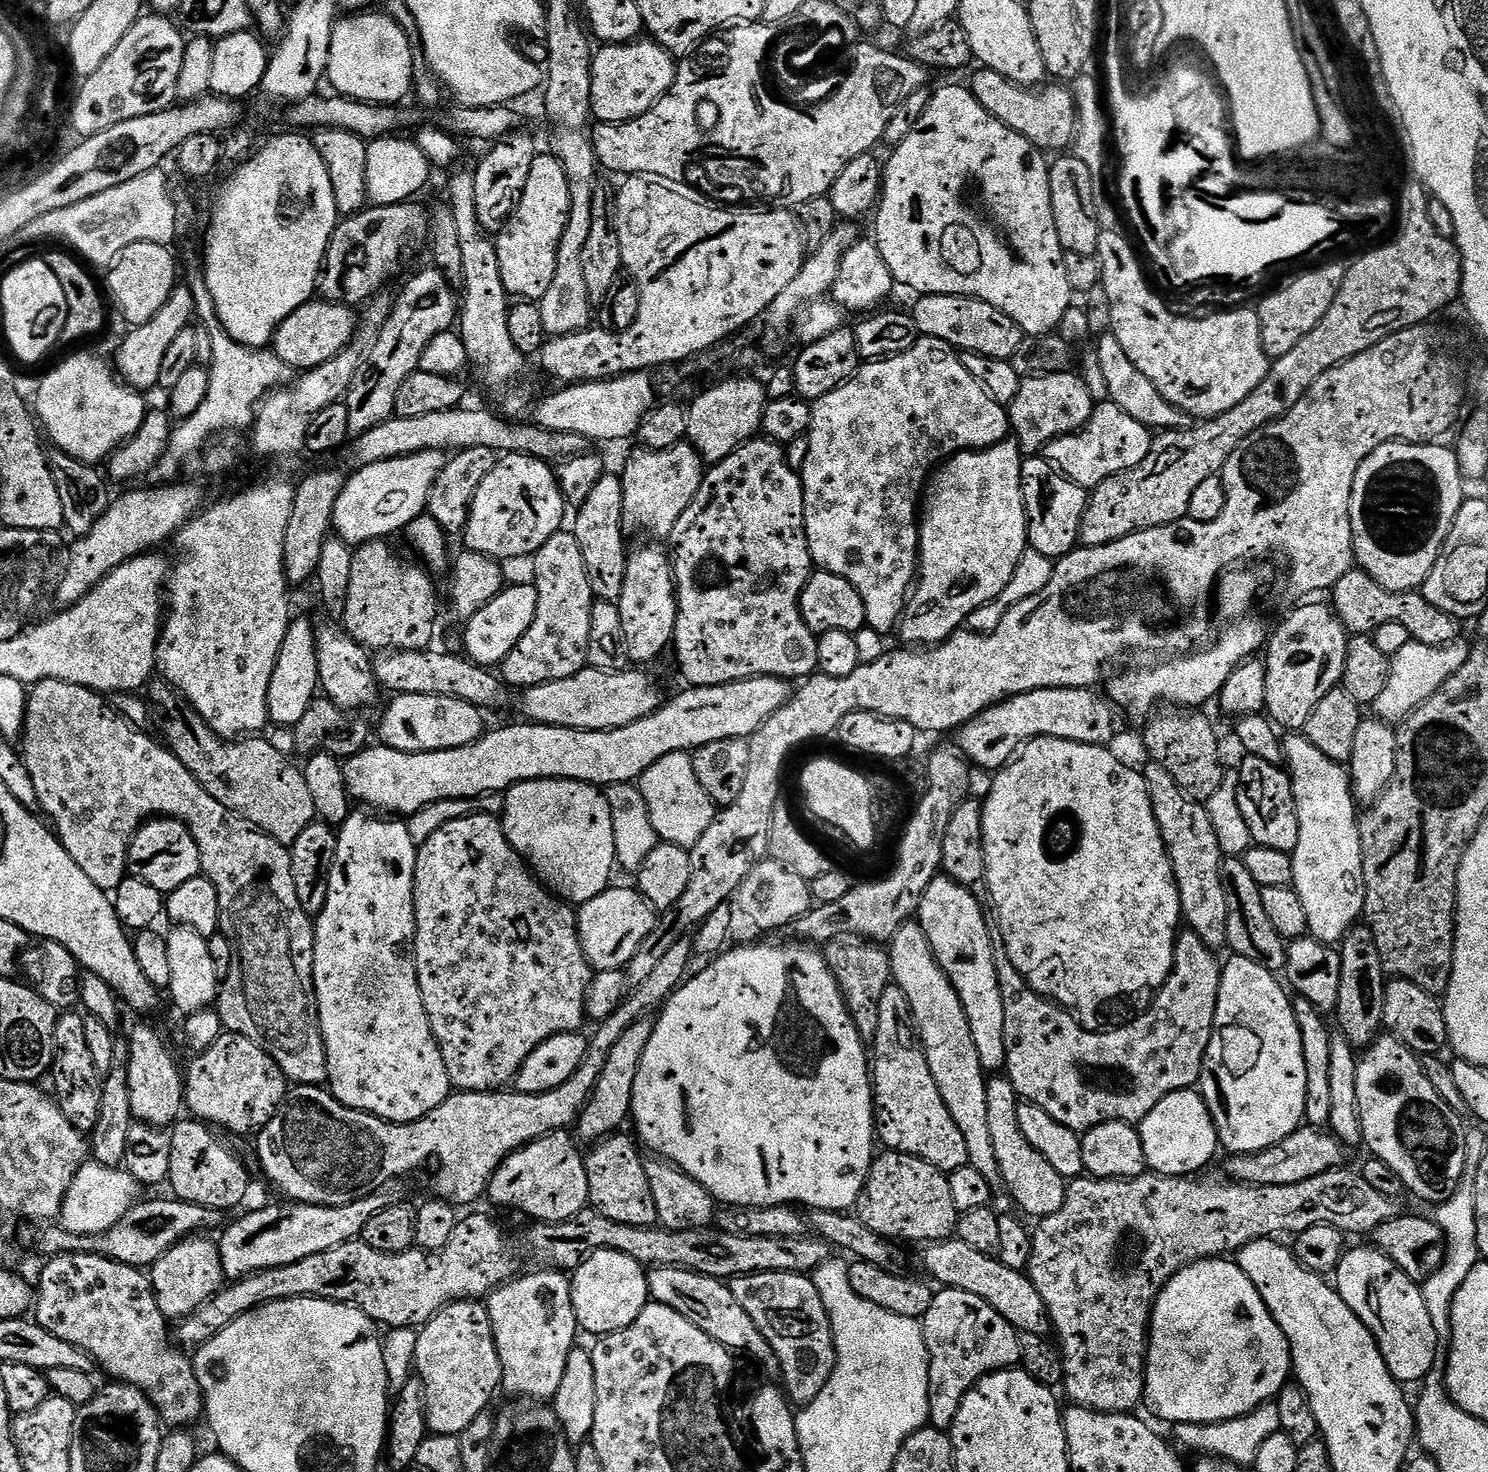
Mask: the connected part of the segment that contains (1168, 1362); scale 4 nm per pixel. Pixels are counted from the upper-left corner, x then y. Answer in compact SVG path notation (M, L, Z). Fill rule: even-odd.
M1213 1258L1211 1260L1195 1260L1185 1268L1181 1268L1170 1282L1166 1282L1164 1289L1158 1294L1155 1304L1152 1306L1152 1319L1148 1326L1148 1357L1144 1363L1144 1398L1143 1403L1160 1420L1165 1420L1169 1426L1178 1424L1221 1424L1234 1418L1242 1418L1250 1414L1255 1408L1261 1408L1264 1404L1275 1401L1276 1395L1289 1383L1293 1375L1292 1351L1288 1345L1286 1334L1282 1334L1282 1326L1278 1326L1272 1312L1262 1302L1262 1294L1246 1278L1246 1274L1232 1258Z

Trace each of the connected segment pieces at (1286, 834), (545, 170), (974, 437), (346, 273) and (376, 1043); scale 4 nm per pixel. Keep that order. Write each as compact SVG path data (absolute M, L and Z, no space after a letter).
M1245 755L1243 759L1240 764L1240 785L1236 788L1236 804L1252 835L1251 843L1270 846L1270 850L1282 850L1290 854L1298 846L1298 814L1292 793L1292 780L1283 767L1257 756Z
M551 154L536 155L534 166L530 166L530 178L526 178L522 202L508 219L508 225L495 237L498 266L502 266L502 282L509 297L519 298L524 302L538 302L546 294L546 290L550 290L554 266L558 262L558 242L562 242L562 230L566 230L569 218L570 186L566 186L566 170L562 170L562 162L558 162L558 158Z
M920 336L914 347L902 354L865 363L852 379L846 381L842 386L838 386L838 390L818 398L812 404L812 421L807 434L810 451L806 454L806 462L802 469L806 542L810 546L812 562L817 569L846 578L846 582L850 582L850 586L854 586L854 590L858 590L858 594L862 594L862 602L868 605L871 628L885 634L891 633L891 628L893 631L899 625L904 605L910 599L920 562L920 521L918 517L922 512L922 497L925 495L926 485L929 483L930 473L934 466L943 464L948 457L957 456L959 452L979 452L982 448L989 448L998 442L1009 439L1009 436L1010 425L1007 407L994 402L992 395L970 375L970 370L966 370L957 349L950 347L938 338L930 338L929 336Z
M420 202L368 206L362 212L341 219L330 238L324 270L320 274L319 295L333 304L363 305L383 289L380 288L383 284L390 283L399 274L404 255L420 247L423 249L428 239L430 212L416 203Z
M364 810L353 811L352 815L346 818L346 822L339 825L336 841L338 842L338 850L334 854L334 866L330 870L330 890L328 891L328 901L326 906L320 912L320 915L315 917L314 927L316 930L316 941L314 942L314 974L312 981L314 982L314 990L316 991L316 1005L318 1006L318 1014L320 1015L320 1025L322 1026L322 1038L326 1046L326 1066L328 1067L328 1079L326 1081L327 1087L335 1100L342 1102L346 1106L350 1106L359 1112L368 1112L372 1116L377 1116L383 1120L389 1120L391 1124L409 1124L415 1120L421 1120L426 1114L430 1114L430 1110L434 1110L438 1106L442 1106L442 1102L446 1102L446 1098L453 1091L450 1078L446 1074L446 1062L442 1062L442 1050L438 1046L438 1042L432 1033L432 1027L428 1021L426 1014L426 1006L422 1002L422 994L418 986L418 974L416 973L416 903L414 902L414 870L416 869L416 849L415 844L410 838L410 830L407 823L400 818L381 818L376 814L369 814Z

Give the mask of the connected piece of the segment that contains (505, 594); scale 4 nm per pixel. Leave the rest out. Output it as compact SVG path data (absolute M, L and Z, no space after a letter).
M535 583L505 587L504 591L494 598L494 602L486 602L486 606L482 606L482 610L478 610L478 614L474 614L474 618L470 618L463 625L463 655L486 669L495 669L507 658L510 650L514 650L514 646L522 642L522 634L530 630L530 622L534 622L537 610L538 590Z

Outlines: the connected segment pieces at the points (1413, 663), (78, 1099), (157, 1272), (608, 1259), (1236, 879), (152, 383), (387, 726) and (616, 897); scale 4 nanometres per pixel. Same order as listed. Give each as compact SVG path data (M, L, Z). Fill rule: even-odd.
M1413 642L1402 646L1402 650L1398 650L1398 654L1390 658L1386 686L1382 694L1378 694L1374 705L1375 715L1389 722L1403 721L1419 704L1426 702L1430 694L1442 687L1446 678L1453 676L1468 661L1469 651L1469 645L1466 646L1463 642L1442 646L1426 646Z
M76 1010L61 1011L56 1017L54 1038L56 1039L56 1056L52 1059L50 1081L52 1080L53 1089L51 1088L51 1091L54 1093L55 1102L62 1110L62 1114L66 1114L66 1118L70 1118L70 1122L79 1132L91 1133L93 1126L98 1122L98 1110L102 1110L102 1086L104 1081L98 1066L94 1066L94 1057L90 1055L90 1049L86 1043L84 1016Z
M196 1234L180 1241L162 1254L150 1268L152 1289L158 1302L158 1310L169 1321L179 1322L196 1315L198 1309L211 1296L225 1287L226 1277L220 1261L220 1249L215 1239L207 1240L207 1235Z
M598 1250L590 1254L571 1273L570 1283L577 1325L583 1331L585 1328L592 1338L609 1336L611 1332L630 1326L650 1303L648 1272L644 1265L614 1250Z
M1225 855L1220 862L1222 870L1222 886L1226 890L1226 906L1230 910L1230 918L1226 922L1228 935L1227 947L1237 956L1250 958L1250 962L1258 962L1266 970L1274 974L1283 973L1288 957L1288 944L1274 930L1266 909L1262 907L1262 888L1250 870L1246 870L1243 859L1239 855Z
M178 286L170 294L166 306L150 318L141 328L132 328L129 336L120 344L120 349L116 352L114 368L119 379L123 380L129 388L145 390L144 388L156 388L160 383L162 374L162 362L166 358L166 349L170 347L170 342L182 334L193 323L196 315L194 294L188 286Z
M438 694L393 695L380 720L379 743L403 752L445 752L470 746L486 731L485 713L462 698L442 698Z
M609 886L598 898L590 898L590 902L579 905L576 925L588 965L596 972L627 969L634 954L638 954L638 946L642 946L642 938L656 929L657 919L656 909L632 886Z

